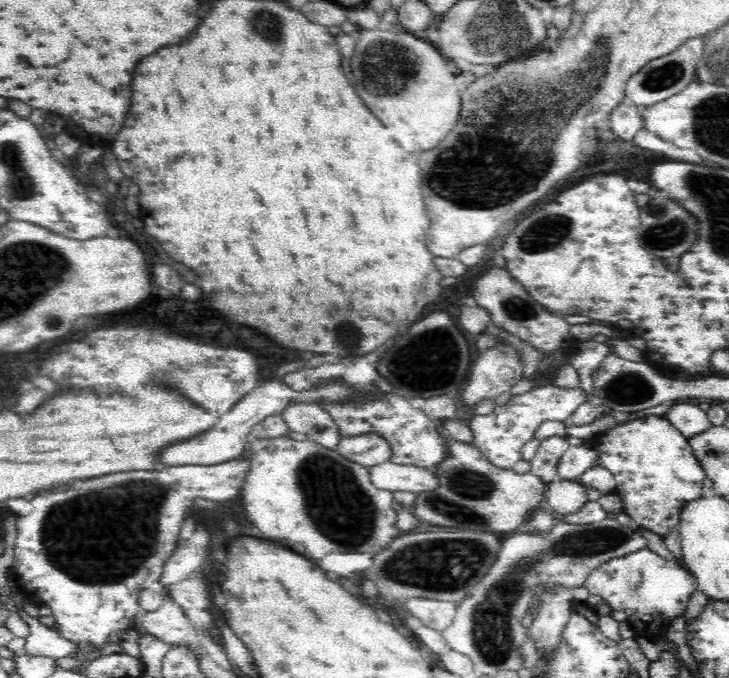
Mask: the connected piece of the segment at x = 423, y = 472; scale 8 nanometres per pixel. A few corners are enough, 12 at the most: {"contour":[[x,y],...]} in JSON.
{"contour":[[386,461],[368,467],[376,488],[432,492],[431,468]]}

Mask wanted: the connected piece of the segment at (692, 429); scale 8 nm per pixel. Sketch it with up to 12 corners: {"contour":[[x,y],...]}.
{"contour":[[682,401],[663,416],[688,438],[713,427],[705,408]]}

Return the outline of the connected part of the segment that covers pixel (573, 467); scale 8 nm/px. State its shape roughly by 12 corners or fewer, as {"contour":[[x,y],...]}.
{"contour":[[588,443],[560,457],[558,478],[578,480],[599,454]]}

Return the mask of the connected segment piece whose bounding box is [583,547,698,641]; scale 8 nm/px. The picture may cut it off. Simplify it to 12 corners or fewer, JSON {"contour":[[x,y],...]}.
{"contour":[[648,547],[583,584],[636,634],[668,640],[698,583]]}

